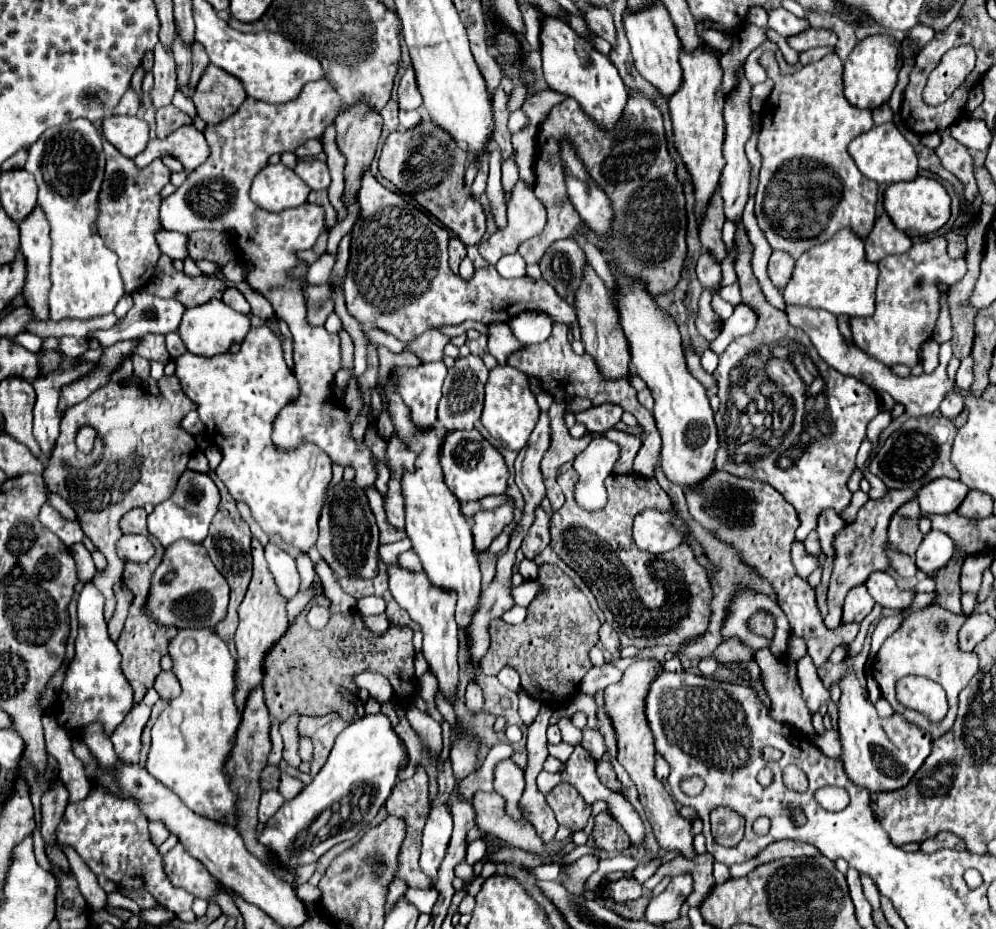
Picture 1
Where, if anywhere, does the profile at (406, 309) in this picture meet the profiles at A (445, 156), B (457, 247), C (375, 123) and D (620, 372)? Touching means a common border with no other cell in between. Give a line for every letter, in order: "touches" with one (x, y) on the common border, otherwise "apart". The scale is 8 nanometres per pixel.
A: touches (426, 212)
B: touches (448, 257)
C: touches (360, 185)
D: touches (576, 315)

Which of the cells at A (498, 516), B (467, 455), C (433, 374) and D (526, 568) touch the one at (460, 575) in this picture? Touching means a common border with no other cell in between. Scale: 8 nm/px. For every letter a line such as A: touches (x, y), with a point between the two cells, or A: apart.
A: touches (472, 537)
B: touches (443, 476)
C: touches (407, 408)
D: apart

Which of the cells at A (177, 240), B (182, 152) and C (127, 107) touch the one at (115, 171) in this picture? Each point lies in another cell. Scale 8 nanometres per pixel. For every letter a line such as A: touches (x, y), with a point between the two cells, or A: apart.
A: touches (157, 241)
B: touches (146, 165)
C: apart

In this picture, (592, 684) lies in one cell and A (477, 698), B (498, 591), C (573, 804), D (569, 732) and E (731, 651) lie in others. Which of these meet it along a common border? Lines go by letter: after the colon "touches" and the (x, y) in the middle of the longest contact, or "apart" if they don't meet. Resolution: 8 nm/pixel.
A: apart
B: apart
C: apart
D: apart
E: apart

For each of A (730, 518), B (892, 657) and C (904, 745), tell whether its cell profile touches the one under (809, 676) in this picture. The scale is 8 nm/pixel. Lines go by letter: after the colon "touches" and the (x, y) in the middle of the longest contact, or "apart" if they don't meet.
A: touches (812, 661)
B: apart
C: touches (838, 717)

